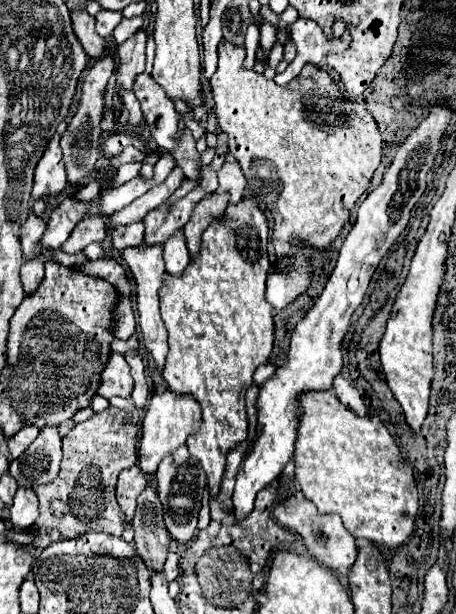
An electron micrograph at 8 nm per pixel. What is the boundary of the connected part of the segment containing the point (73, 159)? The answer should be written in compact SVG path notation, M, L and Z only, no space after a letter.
M110 53L102 55L100 59L96 59L96 63L90 65L88 75L86 75L86 79L82 83L80 109L72 117L70 125L66 127L66 131L64 131L62 139L60 139L68 181L72 181L74 187L78 187L80 183L84 183L84 181L88 181L90 177L96 175L96 163L100 159L100 137L102 137L102 129L100 129L102 97L104 97L104 91L106 91L106 85L108 85L108 79L110 79L112 73L114 73L114 59L112 59Z

